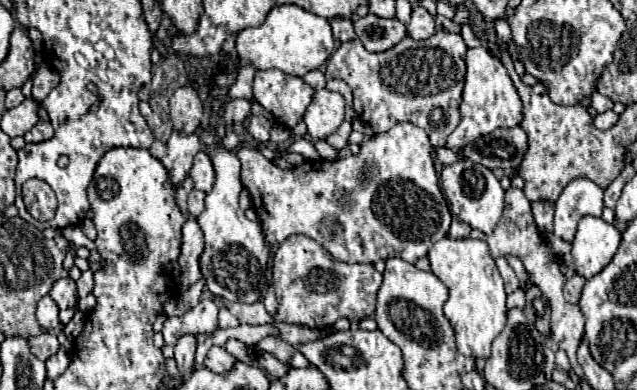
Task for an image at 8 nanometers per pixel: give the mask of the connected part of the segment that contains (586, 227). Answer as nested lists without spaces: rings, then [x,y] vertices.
[[[584,216],[578,222],[578,232],[572,242],[576,272],[584,278],[596,276],[610,264],[618,246],[620,232],[614,224],[608,224],[602,218]]]

